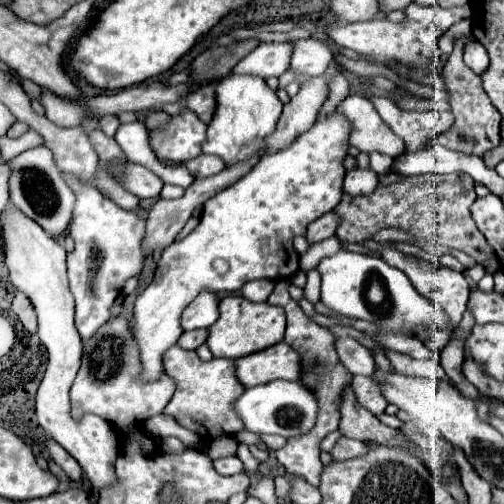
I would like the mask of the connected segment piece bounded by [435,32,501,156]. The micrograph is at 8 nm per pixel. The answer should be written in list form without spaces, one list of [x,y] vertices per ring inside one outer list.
[[[471,32],[457,36],[455,38],[455,48],[453,48],[447,64],[443,66],[443,80],[447,84],[449,104],[451,104],[451,112],[455,114],[455,124],[453,124],[453,128],[449,132],[441,134],[435,142],[441,144],[441,146],[445,146],[445,148],[451,148],[451,150],[483,156],[489,148],[495,148],[499,144],[499,140],[501,140],[501,136],[499,136],[501,114],[497,112],[497,108],[491,104],[489,96],[485,94],[481,76],[477,76],[463,62],[463,50],[471,42],[475,42],[475,38],[473,38]]]

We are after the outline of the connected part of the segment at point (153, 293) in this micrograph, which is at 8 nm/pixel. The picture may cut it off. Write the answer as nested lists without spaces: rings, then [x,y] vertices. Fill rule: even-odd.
[[[335,108],[329,116],[315,120],[315,124],[299,134],[291,146],[279,152],[271,152],[261,158],[249,174],[245,174],[241,180],[213,196],[205,202],[201,222],[197,228],[183,240],[173,242],[169,248],[165,248],[163,258],[155,270],[153,282],[145,288],[143,294],[135,300],[133,308],[133,334],[137,338],[137,344],[141,348],[141,362],[143,362],[143,380],[157,380],[163,372],[163,352],[177,344],[177,338],[181,336],[181,312],[187,308],[187,304],[203,290],[209,292],[237,292],[243,284],[259,278],[289,278],[299,270],[299,254],[293,248],[295,236],[305,236],[305,228],[323,216],[325,212],[333,210],[343,196],[343,184],[345,168],[343,160],[347,156],[349,148],[349,132],[351,124],[345,120],[345,116],[339,114]]]

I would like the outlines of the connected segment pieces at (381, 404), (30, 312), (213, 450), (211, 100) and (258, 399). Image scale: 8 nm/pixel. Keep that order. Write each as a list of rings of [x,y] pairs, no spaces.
[[[355,376],[353,378],[353,384],[351,384],[355,396],[357,396],[357,402],[367,408],[369,412],[373,412],[375,416],[377,414],[383,414],[385,408],[389,406],[389,402],[385,400],[383,392],[381,392],[381,386],[379,382],[371,380],[371,378],[365,378],[365,376]]]
[[[23,292],[15,294],[15,298],[13,298],[13,312],[17,314],[17,318],[23,324],[23,328],[29,334],[35,334],[35,330],[37,330],[37,316],[35,316],[35,310],[33,310],[31,302],[27,300],[27,296]]]
[[[219,436],[217,440],[213,440],[211,444],[209,444],[209,450],[207,450],[207,454],[209,454],[209,458],[221,458],[221,456],[231,456],[229,452],[237,452],[237,440],[233,438],[233,436]]]
[[[213,84],[201,86],[199,90],[195,90],[193,94],[187,96],[185,106],[189,110],[193,110],[205,124],[209,124],[209,120],[215,114],[215,106],[217,106],[217,102],[215,102],[215,86]]]
[[[273,380],[255,388],[247,388],[245,394],[235,402],[235,410],[245,422],[245,428],[255,434],[279,434],[285,438],[305,434],[313,428],[317,418],[317,400],[311,390],[301,382]]]

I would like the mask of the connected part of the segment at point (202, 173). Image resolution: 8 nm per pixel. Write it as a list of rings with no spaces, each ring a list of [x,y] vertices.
[[[199,154],[197,158],[185,162],[185,168],[191,172],[193,178],[205,178],[205,176],[215,176],[225,168],[225,162],[217,156],[209,154]]]

